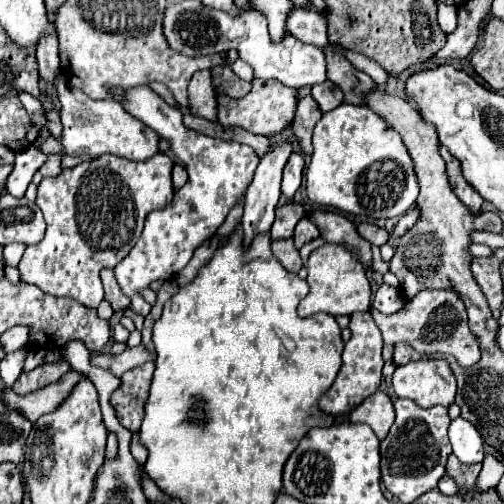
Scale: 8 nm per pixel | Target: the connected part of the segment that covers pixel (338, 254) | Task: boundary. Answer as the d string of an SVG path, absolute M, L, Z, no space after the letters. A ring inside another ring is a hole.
M322 245L310 253L308 263L308 285L310 293L298 305L300 317L310 317L314 313L330 313L330 315L352 315L354 311L370 311L370 281L366 277L364 265L356 261L356 257L344 245Z

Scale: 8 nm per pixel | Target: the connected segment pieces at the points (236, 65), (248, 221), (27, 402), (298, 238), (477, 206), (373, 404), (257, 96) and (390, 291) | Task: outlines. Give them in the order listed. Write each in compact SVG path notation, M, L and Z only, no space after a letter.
M236 59L236 61L230 63L228 67L230 67L238 77L242 77L242 79L246 79L246 81L252 81L252 79L254 79L252 67L250 67L246 61L242 61L242 59Z
M290 141L278 143L276 149L268 151L262 159L260 165L254 173L254 179L246 191L246 203L244 203L244 215L242 215L242 229L244 229L244 241L250 243L258 233L270 231L272 223L274 223L274 209L278 205L280 199L280 181L282 181L282 169L288 161L288 157L292 155L292 145Z
M68 371L60 377L60 381L46 385L42 389L36 389L30 395L18 395L10 387L2 389L2 401L10 411L20 411L30 423L36 423L36 419L44 413L50 413L58 409L58 405L70 395L72 387L82 379L84 375L78 371Z
M304 217L298 225L296 225L296 229L294 229L294 245L296 245L296 249L300 249L304 243L308 243L308 241L312 241L312 239L316 239L320 235L320 231L318 231L318 227L312 223L312 219L310 217Z
M440 147L440 155L442 159L446 161L446 171L448 171L448 179L450 179L450 185L456 193L456 197L468 205L470 211L474 211L474 215L478 215L478 211L482 211L482 199L480 195L474 191L474 187L468 185L468 181L462 177L462 171L460 171L460 163L450 155L450 151L446 147Z
M376 391L374 395L366 397L366 401L362 401L362 405L358 405L350 413L350 421L370 425L376 437L384 439L394 423L394 407L390 397L382 391Z
M254 79L252 91L242 99L230 99L230 97L218 97L218 121L224 127L242 127L250 133L258 135L276 135L284 131L296 111L296 91L282 85L274 79Z
M380 285L380 289L374 295L374 301L372 301L372 307L384 315L396 313L398 309L402 309L402 305L404 305L404 297L402 297L400 289L390 287L390 285Z

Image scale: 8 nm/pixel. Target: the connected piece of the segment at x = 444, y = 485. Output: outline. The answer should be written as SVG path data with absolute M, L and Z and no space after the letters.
M444 475L442 479L440 479L440 483L438 483L438 489L440 489L440 493L444 493L444 495L460 495L462 493L462 489L456 485L456 481L452 479L452 477L448 477L448 475Z

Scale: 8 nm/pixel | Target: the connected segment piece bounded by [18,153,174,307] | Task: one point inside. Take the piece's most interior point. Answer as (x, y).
(95, 212)

